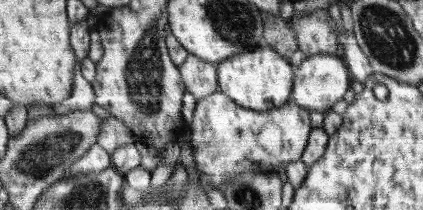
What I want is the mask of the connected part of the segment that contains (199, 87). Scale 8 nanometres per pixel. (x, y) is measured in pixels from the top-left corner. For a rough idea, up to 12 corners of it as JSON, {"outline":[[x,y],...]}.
{"outline":[[193,54],[180,67],[197,100],[220,91],[217,65]]}

